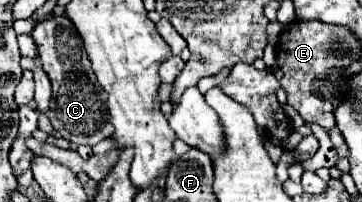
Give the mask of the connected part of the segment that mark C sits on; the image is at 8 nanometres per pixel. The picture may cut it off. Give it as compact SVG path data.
M53 16L35 26L31 32L37 52L41 54L43 70L53 84L51 114L49 120L53 128L69 142L95 146L111 136L111 122L107 114L107 94L99 88L91 62L83 50L83 40L67 16Z

